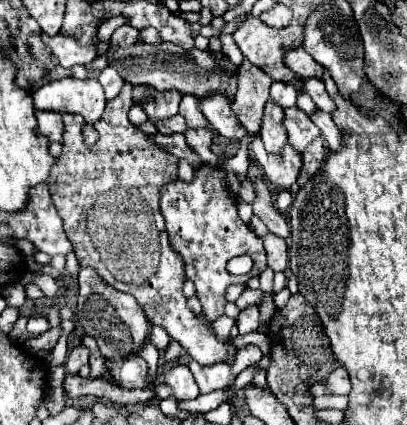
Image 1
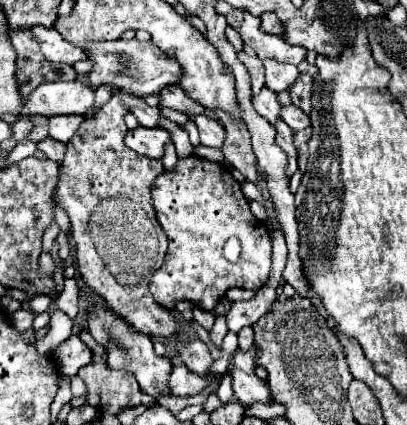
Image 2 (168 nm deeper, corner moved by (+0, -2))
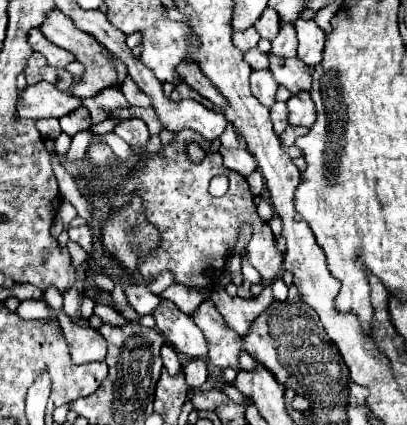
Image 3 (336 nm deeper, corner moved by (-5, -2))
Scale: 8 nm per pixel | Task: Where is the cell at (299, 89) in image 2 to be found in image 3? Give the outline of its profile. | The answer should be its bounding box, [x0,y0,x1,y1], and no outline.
[267,52,313,94]

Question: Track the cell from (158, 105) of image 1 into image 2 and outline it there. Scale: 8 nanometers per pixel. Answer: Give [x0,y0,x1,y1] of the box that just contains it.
[160,84,204,116]

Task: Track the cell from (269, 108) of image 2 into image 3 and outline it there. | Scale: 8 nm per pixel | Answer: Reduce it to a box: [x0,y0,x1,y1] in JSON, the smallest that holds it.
[251,70,277,108]

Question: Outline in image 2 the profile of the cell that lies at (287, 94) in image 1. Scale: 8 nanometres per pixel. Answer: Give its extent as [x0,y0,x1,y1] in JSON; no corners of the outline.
[264,60,298,92]

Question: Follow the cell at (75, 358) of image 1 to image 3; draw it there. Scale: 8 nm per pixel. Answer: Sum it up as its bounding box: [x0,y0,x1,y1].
[57,312,107,364]

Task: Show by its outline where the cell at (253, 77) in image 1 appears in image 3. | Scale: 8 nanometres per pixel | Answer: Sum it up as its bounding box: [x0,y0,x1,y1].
[245,46,269,70]

